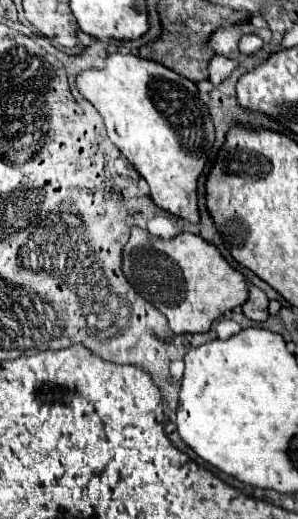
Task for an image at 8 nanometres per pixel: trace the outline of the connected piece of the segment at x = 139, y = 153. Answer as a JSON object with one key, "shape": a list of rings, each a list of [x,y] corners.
{"shape":[[[120,48],[108,50],[104,62],[106,62],[104,68],[84,70],[76,76],[78,92],[90,104],[96,106],[108,128],[108,138],[128,158],[128,162],[138,170],[138,174],[148,182],[154,204],[178,218],[198,222],[196,182],[204,170],[204,164],[208,162],[208,152],[214,144],[214,126],[208,108],[198,96],[196,84],[162,66],[160,62],[132,54],[122,54]]]}

